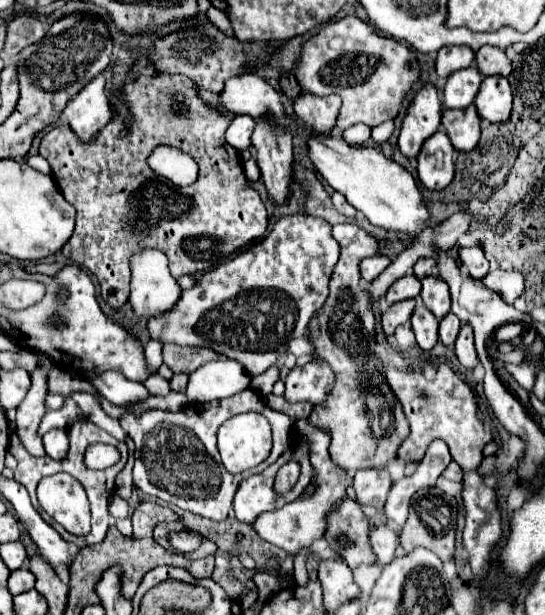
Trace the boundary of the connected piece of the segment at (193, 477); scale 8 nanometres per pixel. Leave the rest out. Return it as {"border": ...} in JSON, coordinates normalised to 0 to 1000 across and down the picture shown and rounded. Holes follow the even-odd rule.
{"border":[[[450,633],[409,652],[383,655],[343,655],[325,672],[273,665],[259,675],[240,668],[222,675],[222,694],[248,717],[248,759],[244,759],[244,789],[270,805],[299,811],[328,828],[350,831],[358,837],[380,841],[387,847],[413,847],[424,828],[428,805],[446,779],[464,769],[479,769],[486,759],[508,750],[508,743],[534,724],[534,698],[541,698],[541,685],[512,668],[501,668],[486,659],[486,652],[464,633]],[[450,668],[483,668],[501,698],[501,730],[497,740],[472,756],[468,763],[453,763],[446,769],[417,769],[409,763],[402,730],[394,724],[394,704],[409,691],[409,685],[450,672]]]}

